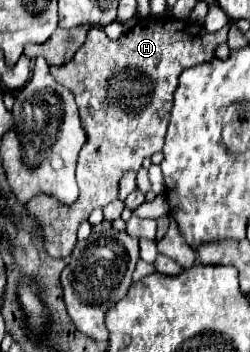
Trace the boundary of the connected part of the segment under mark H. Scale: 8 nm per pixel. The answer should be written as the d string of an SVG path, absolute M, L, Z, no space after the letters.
M145 17L135 23L127 33L123 33L119 39L109 41L105 31L101 27L91 27L87 33L85 45L75 53L75 57L59 67L51 67L51 75L61 83L67 85L75 101L79 105L81 113L81 123L87 133L87 141L81 147L79 153L79 197L73 205L65 207L55 207L53 199L47 199L45 195L33 197L33 201L27 205L29 217L37 223L45 237L45 247L47 253L55 259L63 259L71 255L75 241L77 241L77 227L81 221L89 217L89 213L97 207L105 207L111 201L119 197L119 181L125 171L129 169L141 169L143 159L151 157L153 153L161 151L167 125L171 119L171 101L173 101L173 91L177 87L179 73L183 69L199 65L203 61L211 61L213 51L219 43L227 41L229 33L229 23L221 27L215 33L209 33L201 23L193 21L171 21L163 17Z

